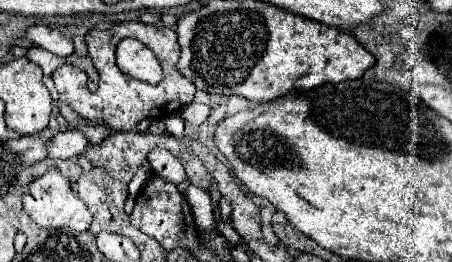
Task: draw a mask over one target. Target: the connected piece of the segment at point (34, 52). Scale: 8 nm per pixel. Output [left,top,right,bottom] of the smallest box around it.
[25,48,69,76]

